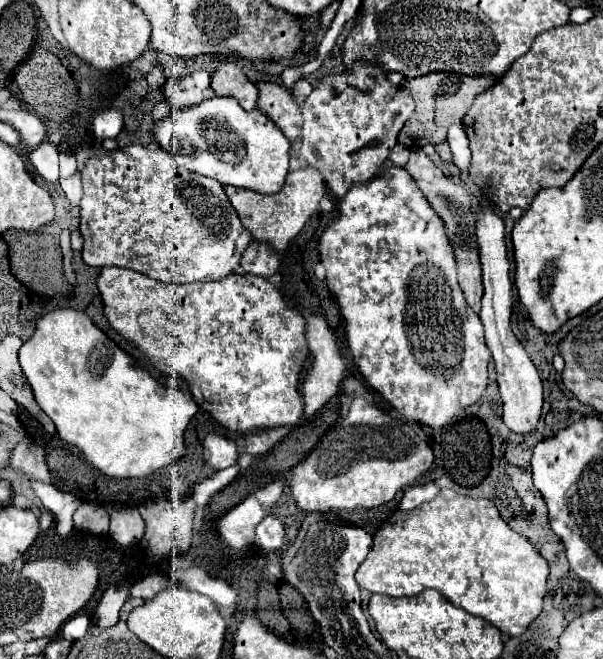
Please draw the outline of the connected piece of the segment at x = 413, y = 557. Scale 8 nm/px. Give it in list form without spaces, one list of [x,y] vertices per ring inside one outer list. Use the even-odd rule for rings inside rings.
[[[442,490],[432,502],[408,512],[390,516],[374,534],[370,554],[356,572],[356,582],[378,594],[388,596],[416,596],[426,588],[434,588],[444,594],[454,606],[488,620],[498,626],[502,634],[520,636],[526,632],[532,620],[542,612],[542,600],[548,592],[548,564],[538,550],[514,532],[502,518],[490,500],[474,500],[460,496],[454,490]]]

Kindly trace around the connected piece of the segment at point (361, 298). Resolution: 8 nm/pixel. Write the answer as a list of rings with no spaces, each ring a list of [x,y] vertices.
[[[388,168],[384,170],[380,176],[376,176],[372,182],[354,186],[348,190],[348,194],[338,202],[338,216],[336,220],[326,228],[326,232],[320,238],[320,262],[326,268],[325,282],[328,289],[340,304],[342,310],[342,318],[344,318],[344,334],[348,340],[348,348],[354,356],[356,366],[360,368],[362,376],[366,378],[366,382],[382,394],[384,400],[390,402],[390,406],[394,406],[402,416],[406,416],[412,422],[430,426],[434,430],[440,430],[448,420],[452,420],[458,412],[466,410],[468,406],[476,404],[488,384],[488,362],[490,362],[490,350],[484,344],[484,330],[480,326],[480,318],[466,306],[464,294],[458,286],[456,280],[456,262],[452,256],[452,246],[448,244],[448,238],[444,234],[444,224],[442,220],[436,216],[436,212],[430,208],[430,204],[426,202],[424,194],[420,192],[420,188],[416,186],[416,182],[410,178],[410,174],[404,168]]]

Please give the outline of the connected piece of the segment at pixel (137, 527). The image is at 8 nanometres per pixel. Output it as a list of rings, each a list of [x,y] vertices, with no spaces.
[[[122,508],[110,516],[110,536],[120,546],[132,546],[144,536],[144,520],[136,508]]]

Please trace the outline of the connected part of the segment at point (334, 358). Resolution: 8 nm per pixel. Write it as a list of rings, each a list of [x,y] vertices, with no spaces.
[[[308,316],[306,318],[306,340],[312,354],[312,370],[310,376],[302,382],[302,394],[304,394],[304,416],[312,416],[318,408],[322,408],[332,396],[338,394],[340,382],[346,372],[346,362],[340,356],[336,332],[330,328],[330,324],[322,316]]]

